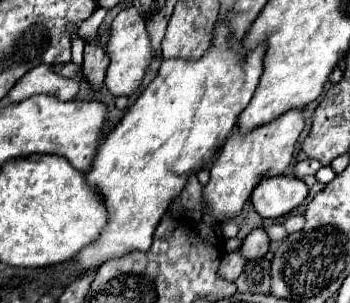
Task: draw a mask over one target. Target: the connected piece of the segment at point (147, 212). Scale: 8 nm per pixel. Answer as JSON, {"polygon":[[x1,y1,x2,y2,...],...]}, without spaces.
{"polygon":[[220,17,214,23,210,47,200,59,164,59,150,85,142,91,136,103,128,107,116,129,100,143,92,169,86,173,86,179,92,187,96,187,100,195,104,195,110,219,96,245,86,247,86,251,72,259,72,263,56,267,58,271,66,271,68,275,72,275,76,271,94,269,98,267,98,263,104,263,112,257,126,255,130,249,148,251,162,215,168,211,172,201,184,191,188,177,206,167,216,157,218,149,236,127,238,115,250,103,264,63,264,45,258,45,256,49,248,51,248,55,240,55,240,41,236,43,232,31,228,31,226,19,228,17]]}

